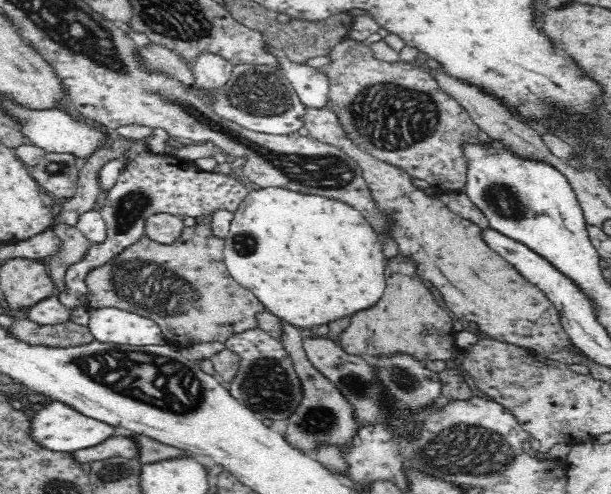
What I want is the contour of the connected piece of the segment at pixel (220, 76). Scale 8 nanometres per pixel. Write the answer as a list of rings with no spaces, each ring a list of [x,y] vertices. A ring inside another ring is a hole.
[[[207,49],[199,51],[193,61],[193,71],[197,75],[197,81],[205,87],[225,83],[233,75],[233,69],[235,65],[227,57]]]

